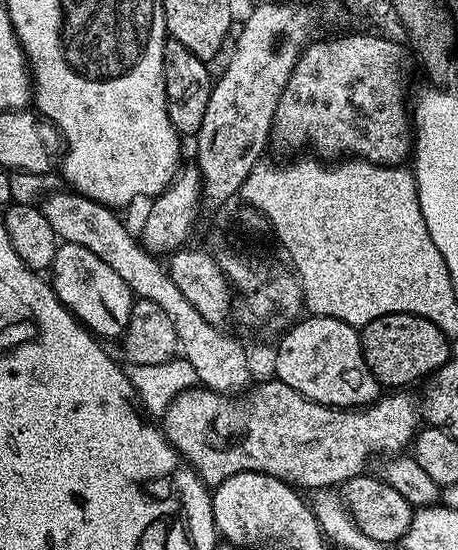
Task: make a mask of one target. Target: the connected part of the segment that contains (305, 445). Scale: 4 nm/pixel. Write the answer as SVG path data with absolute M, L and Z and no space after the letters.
M272 380L272 382L263 382L259 386L259 390L252 389L250 391L251 399L248 402L242 402L242 397L231 397L225 394L219 394L216 390L208 390L206 388L192 388L181 392L181 396L177 396L173 400L173 404L169 404L169 408L161 415L161 429L163 435L166 436L168 442L182 454L183 459L193 466L199 474L201 481L206 482L208 487L214 488L225 480L229 480L229 476L237 476L237 472L244 470L245 472L261 472L273 476L282 482L288 482L290 486L294 486L303 492L314 492L317 490L326 490L328 488L338 487L340 484L347 482L351 478L355 478L358 474L364 473L368 469L367 461L374 454L387 453L387 456L395 456L400 452L406 451L412 445L413 439L421 426L421 410L413 399L407 395L407 392L391 392L386 396L380 396L366 408L336 408L333 406L322 406L319 402L309 400L305 396L301 396L301 392L293 392L293 388L289 388L289 384Z

